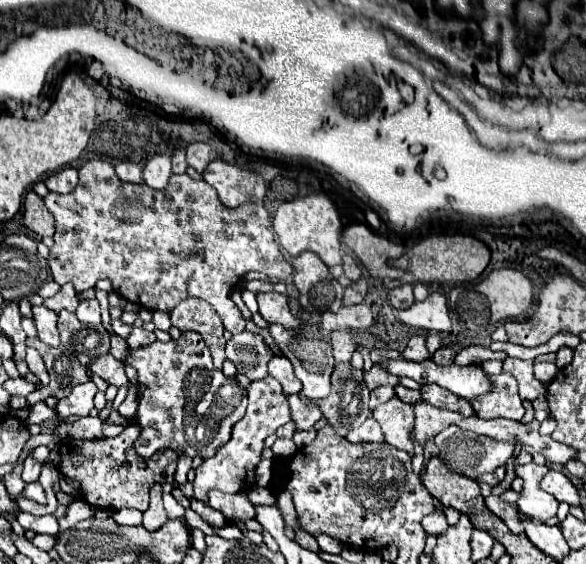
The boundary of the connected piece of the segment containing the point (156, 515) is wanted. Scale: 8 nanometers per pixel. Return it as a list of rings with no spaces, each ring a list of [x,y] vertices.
[[[153,484],[151,486],[151,504],[149,508],[143,512],[143,526],[153,532],[157,528],[161,528],[167,522],[167,514],[161,502],[161,484]]]

